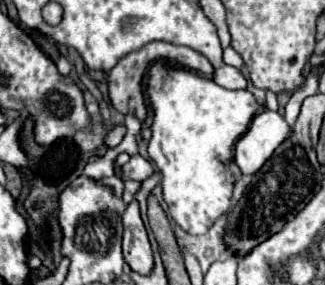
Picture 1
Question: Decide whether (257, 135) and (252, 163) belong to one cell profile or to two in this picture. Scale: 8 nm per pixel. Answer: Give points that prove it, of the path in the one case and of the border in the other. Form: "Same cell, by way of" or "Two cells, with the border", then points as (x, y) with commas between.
Same cell, by way of (252, 149)

